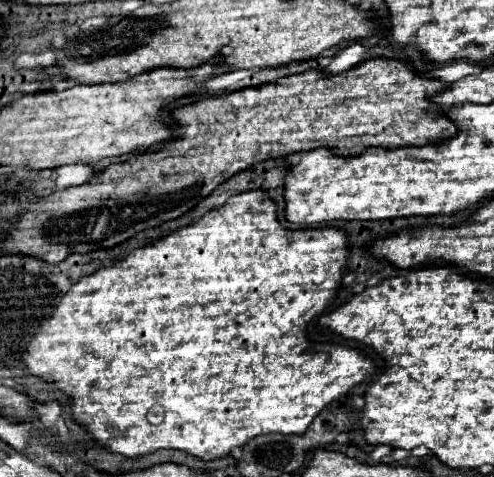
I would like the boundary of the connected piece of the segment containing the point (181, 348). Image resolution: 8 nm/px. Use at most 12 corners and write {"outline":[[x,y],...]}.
{"outline":[[267,192],[83,276],[21,362],[111,454],[303,434],[343,230]]}

